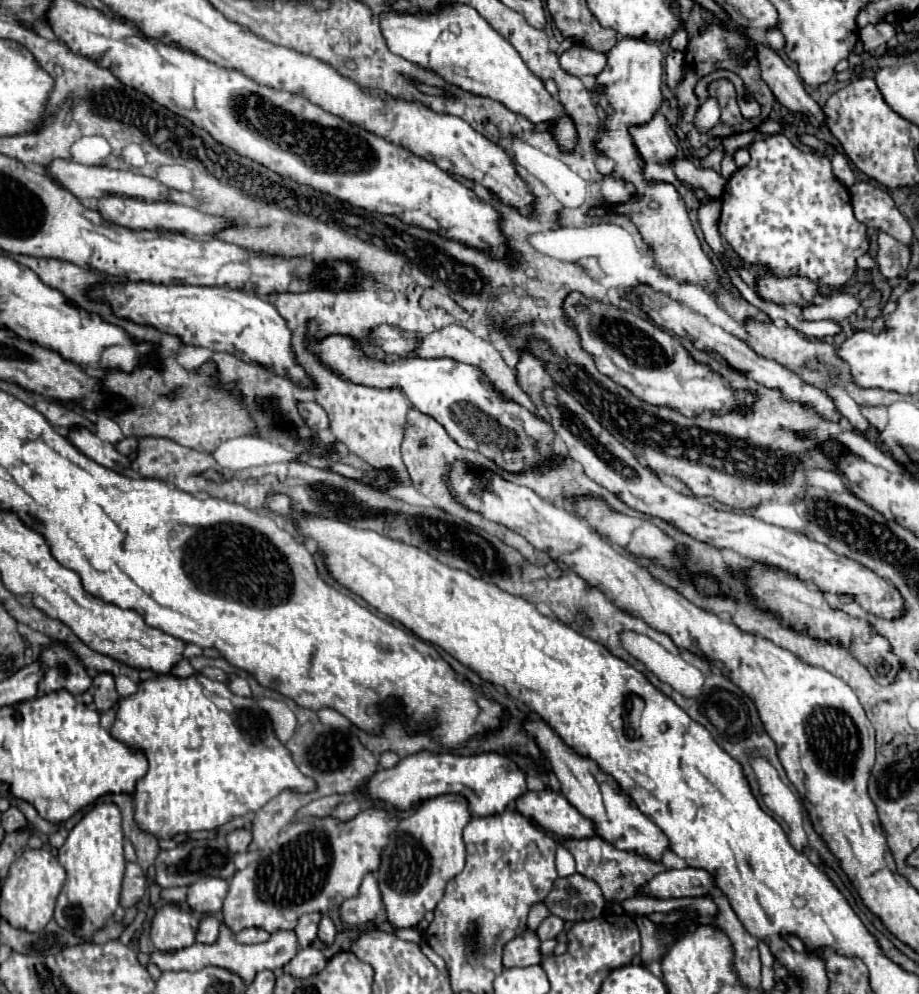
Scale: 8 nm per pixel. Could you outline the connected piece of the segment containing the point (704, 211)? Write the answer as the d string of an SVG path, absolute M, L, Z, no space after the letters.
M711 198L711 200L701 200L697 218L699 218L699 226L703 230L703 236L707 240L707 244L713 248L715 254L719 254L723 258L723 264L727 266L727 256L723 256L723 246L721 246L721 236L717 232L717 220L719 220L719 212L721 212L721 202L719 198Z

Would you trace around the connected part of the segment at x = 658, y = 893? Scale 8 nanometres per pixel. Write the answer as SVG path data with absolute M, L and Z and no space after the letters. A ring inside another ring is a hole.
M683 868L683 870L667 870L665 874L657 874L645 890L653 894L653 898L685 898L685 896L705 896L707 890L715 886L713 876L705 870L697 868ZM691 878L699 880L699 886L691 886Z

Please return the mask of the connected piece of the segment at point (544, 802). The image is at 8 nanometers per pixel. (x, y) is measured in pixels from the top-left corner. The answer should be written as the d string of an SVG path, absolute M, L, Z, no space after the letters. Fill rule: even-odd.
M553 790L525 792L515 800L515 808L525 818L531 818L547 834L565 838L591 838L595 826L591 820L583 818L563 794Z

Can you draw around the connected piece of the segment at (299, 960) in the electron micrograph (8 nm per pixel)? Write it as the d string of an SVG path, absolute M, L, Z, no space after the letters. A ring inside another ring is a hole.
M307 946L307 948L301 948L283 970L295 978L307 978L307 976L319 974L325 968L325 964L327 964L327 958L321 954L321 950Z

